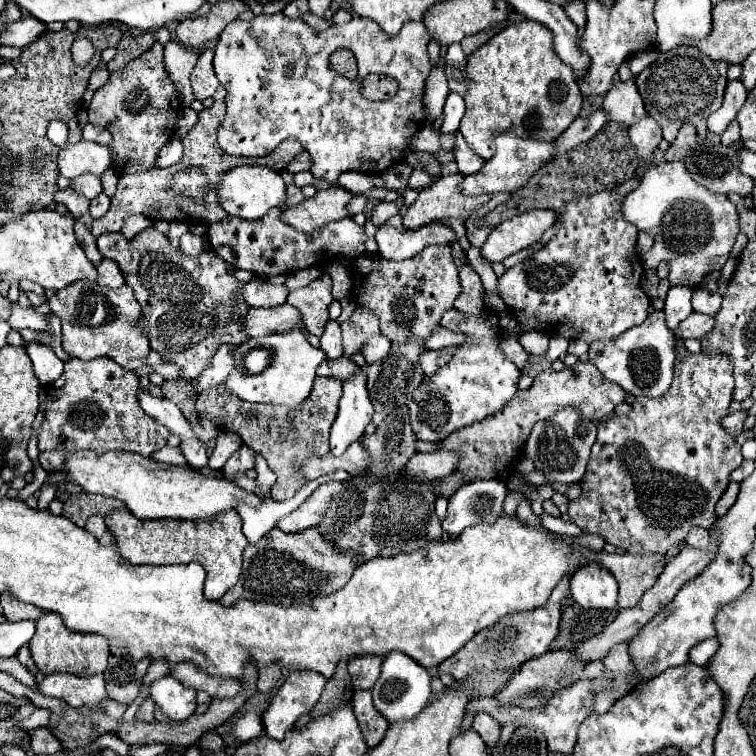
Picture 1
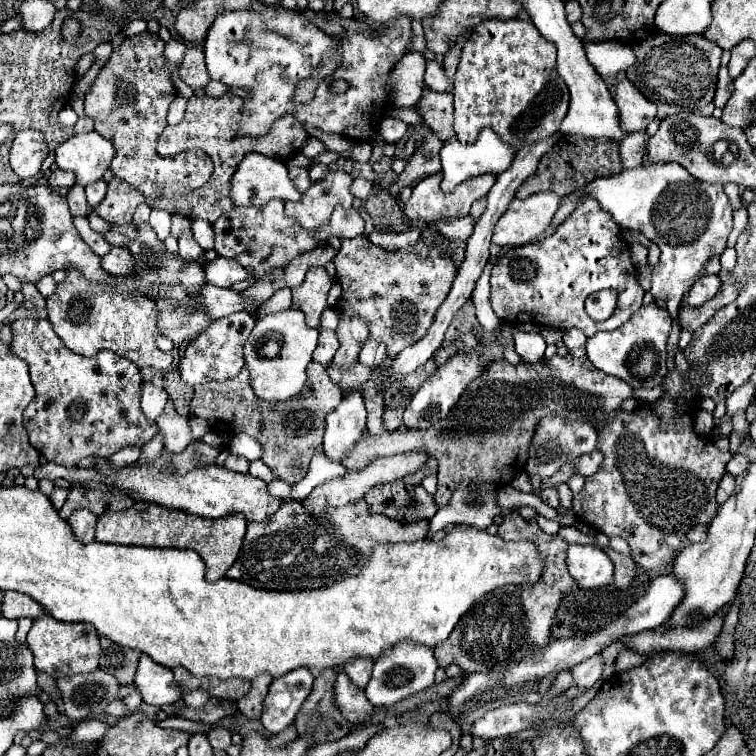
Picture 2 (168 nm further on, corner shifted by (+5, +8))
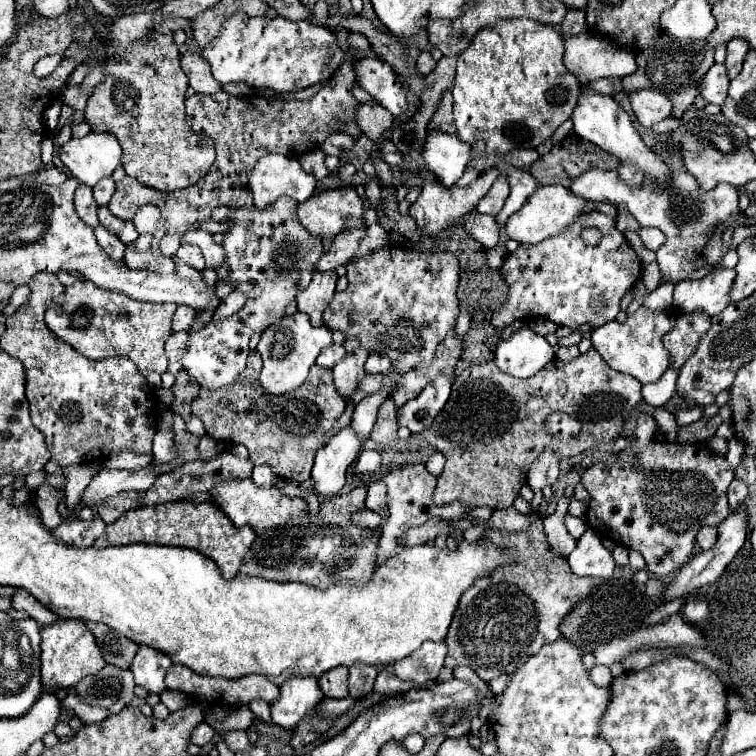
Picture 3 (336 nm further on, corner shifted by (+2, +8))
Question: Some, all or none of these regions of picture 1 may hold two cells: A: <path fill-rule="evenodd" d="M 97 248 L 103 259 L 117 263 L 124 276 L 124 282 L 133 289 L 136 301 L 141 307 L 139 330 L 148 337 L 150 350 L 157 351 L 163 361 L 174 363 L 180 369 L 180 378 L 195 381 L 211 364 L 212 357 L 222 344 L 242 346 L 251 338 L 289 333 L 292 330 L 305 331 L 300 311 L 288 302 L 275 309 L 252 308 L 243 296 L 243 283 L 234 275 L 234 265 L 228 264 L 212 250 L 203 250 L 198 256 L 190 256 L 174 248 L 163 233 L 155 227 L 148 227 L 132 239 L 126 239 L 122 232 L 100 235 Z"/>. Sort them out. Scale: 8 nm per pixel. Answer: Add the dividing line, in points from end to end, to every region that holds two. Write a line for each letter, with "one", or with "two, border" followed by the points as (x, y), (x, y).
A: two, border (252, 308), (243, 318), (242, 322), (243, 329), (251, 337)

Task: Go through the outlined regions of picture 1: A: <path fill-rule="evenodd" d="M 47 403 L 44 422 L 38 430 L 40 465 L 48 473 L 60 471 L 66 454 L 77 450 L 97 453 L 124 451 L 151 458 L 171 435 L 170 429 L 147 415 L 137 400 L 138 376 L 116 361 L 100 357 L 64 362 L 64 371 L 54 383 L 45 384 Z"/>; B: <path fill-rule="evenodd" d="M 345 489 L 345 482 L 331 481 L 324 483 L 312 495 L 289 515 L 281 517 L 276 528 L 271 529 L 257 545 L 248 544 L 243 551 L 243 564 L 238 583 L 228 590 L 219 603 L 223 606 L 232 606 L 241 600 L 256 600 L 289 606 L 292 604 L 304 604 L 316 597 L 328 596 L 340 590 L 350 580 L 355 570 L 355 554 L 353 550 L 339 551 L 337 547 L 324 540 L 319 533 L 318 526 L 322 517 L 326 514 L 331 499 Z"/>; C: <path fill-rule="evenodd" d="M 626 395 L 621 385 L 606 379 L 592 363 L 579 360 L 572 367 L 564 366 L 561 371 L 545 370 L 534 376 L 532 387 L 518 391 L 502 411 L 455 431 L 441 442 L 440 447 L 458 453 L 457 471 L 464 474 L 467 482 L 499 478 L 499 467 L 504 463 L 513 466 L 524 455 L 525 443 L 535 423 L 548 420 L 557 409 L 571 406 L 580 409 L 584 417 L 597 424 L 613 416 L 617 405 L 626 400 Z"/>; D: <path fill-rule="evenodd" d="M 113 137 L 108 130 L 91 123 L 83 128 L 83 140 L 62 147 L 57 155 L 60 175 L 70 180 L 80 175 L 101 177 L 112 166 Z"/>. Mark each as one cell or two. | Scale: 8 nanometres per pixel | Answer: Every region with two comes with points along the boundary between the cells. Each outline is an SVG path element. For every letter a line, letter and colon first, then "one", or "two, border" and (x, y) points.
A: one
B: two, border (317, 526), (293, 533), (276, 528)
C: one
D: two, border (83, 140), (98, 142), (110, 148)

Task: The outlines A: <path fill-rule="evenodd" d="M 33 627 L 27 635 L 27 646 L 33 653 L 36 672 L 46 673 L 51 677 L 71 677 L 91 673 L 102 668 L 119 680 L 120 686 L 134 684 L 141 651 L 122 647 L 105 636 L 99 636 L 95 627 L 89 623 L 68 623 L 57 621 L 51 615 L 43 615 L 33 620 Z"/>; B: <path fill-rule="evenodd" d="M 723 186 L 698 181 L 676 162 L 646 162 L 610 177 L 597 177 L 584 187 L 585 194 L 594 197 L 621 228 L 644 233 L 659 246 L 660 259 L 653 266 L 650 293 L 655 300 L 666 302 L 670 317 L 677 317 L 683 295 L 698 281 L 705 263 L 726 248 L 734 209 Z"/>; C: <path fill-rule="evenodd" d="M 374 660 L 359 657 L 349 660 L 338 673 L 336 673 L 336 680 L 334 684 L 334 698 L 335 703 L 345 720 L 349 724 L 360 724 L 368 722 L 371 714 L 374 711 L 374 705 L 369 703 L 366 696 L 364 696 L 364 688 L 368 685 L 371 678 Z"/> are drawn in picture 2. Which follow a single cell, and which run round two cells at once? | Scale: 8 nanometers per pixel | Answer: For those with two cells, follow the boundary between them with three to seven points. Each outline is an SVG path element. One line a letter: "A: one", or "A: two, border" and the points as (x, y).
A: two, border (100, 636), (100, 652), (100, 667)
B: one
C: two, border (342, 669), (355, 684), (363, 689)

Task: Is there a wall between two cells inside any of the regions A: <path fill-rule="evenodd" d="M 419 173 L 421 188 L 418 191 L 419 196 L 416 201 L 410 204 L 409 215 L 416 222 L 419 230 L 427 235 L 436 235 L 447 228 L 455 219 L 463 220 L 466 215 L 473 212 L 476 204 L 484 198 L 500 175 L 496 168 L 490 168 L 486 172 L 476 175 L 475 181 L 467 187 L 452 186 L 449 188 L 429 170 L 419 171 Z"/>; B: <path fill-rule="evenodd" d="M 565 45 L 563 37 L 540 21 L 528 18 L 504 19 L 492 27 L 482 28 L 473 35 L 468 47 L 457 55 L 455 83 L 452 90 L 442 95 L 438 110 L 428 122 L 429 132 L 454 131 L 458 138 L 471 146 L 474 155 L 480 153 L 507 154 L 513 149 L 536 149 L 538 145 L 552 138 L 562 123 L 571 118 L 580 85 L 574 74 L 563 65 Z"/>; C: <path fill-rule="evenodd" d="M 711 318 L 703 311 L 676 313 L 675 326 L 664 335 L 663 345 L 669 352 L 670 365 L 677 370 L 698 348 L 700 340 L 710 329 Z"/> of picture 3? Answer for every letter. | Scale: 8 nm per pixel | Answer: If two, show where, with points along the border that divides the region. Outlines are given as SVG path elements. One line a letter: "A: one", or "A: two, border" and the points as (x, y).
A: one
B: two, border (451, 90), (452, 119), (455, 124)
C: one

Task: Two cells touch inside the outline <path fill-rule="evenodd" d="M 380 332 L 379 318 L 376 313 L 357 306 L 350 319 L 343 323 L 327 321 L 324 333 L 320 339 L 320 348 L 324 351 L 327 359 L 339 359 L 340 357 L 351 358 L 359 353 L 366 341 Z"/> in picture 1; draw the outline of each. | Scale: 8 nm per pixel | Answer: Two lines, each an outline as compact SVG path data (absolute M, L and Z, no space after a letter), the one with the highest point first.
M358 305L350 319L341 323L344 357L351 358L359 353L366 341L379 332L379 318L376 313Z
M327 321L324 333L320 339L320 348L324 351L327 359L339 359L344 356L341 324L338 321Z

